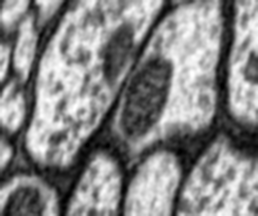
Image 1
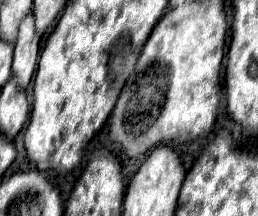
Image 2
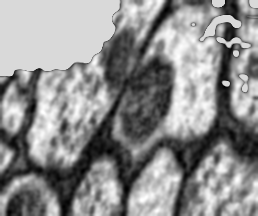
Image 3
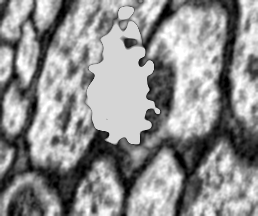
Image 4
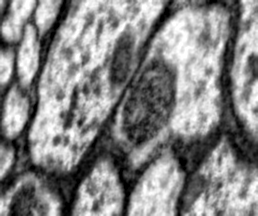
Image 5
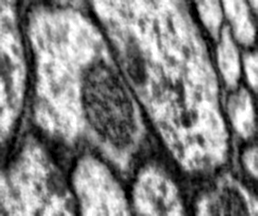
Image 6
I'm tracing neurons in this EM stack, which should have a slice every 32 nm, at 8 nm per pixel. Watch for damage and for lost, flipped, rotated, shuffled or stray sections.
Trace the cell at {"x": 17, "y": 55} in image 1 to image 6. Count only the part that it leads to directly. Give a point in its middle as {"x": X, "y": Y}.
{"x": 226, "y": 54}

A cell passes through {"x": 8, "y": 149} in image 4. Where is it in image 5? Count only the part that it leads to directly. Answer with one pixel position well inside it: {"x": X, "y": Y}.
{"x": 0, "y": 166}

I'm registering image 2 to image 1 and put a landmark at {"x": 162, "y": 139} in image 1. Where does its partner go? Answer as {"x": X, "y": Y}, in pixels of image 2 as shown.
{"x": 162, "y": 139}

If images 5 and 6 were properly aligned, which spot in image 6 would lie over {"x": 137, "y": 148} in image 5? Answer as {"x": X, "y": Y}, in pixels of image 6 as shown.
{"x": 120, "y": 148}

